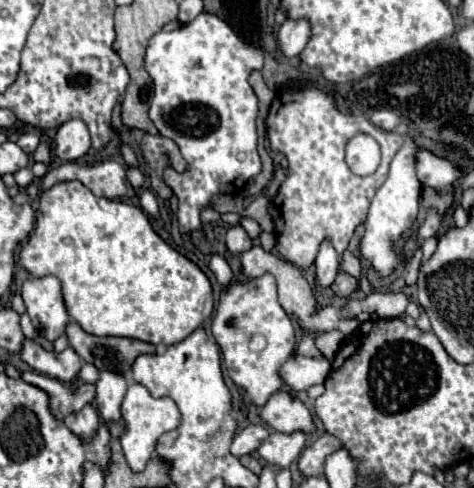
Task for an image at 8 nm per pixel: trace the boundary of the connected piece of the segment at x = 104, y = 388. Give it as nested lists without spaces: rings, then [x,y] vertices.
[[[100,370],[100,378],[96,382],[96,406],[104,420],[120,418],[120,402],[126,394],[126,378],[120,372]]]

